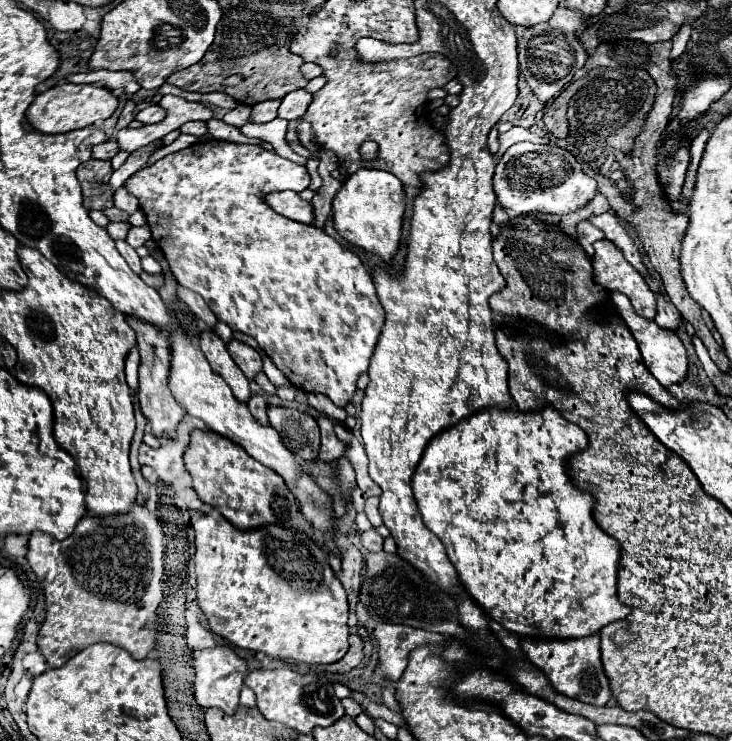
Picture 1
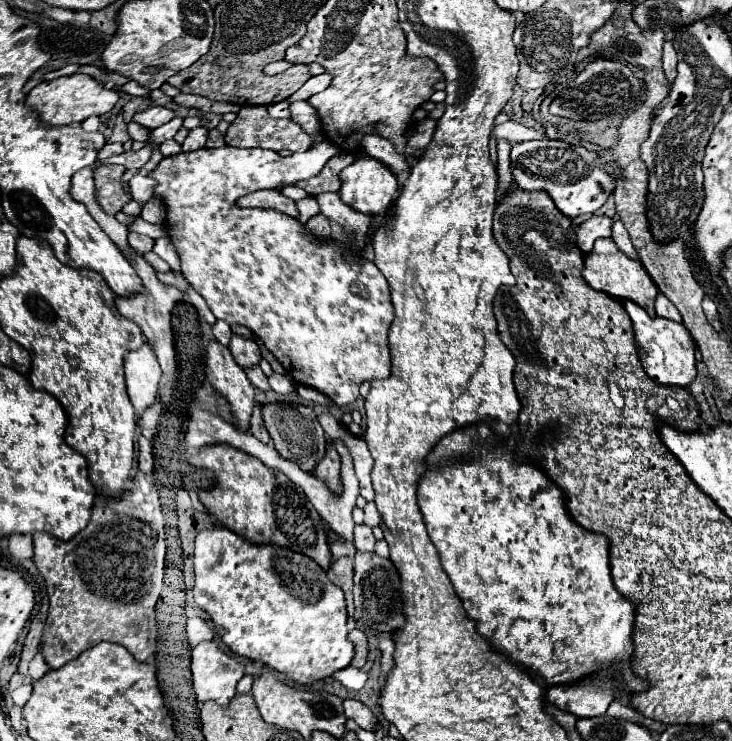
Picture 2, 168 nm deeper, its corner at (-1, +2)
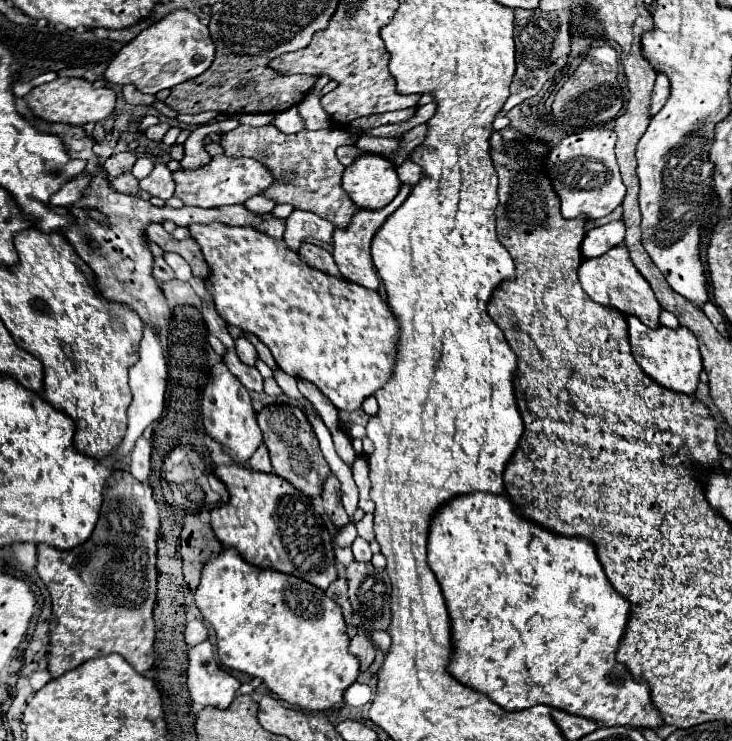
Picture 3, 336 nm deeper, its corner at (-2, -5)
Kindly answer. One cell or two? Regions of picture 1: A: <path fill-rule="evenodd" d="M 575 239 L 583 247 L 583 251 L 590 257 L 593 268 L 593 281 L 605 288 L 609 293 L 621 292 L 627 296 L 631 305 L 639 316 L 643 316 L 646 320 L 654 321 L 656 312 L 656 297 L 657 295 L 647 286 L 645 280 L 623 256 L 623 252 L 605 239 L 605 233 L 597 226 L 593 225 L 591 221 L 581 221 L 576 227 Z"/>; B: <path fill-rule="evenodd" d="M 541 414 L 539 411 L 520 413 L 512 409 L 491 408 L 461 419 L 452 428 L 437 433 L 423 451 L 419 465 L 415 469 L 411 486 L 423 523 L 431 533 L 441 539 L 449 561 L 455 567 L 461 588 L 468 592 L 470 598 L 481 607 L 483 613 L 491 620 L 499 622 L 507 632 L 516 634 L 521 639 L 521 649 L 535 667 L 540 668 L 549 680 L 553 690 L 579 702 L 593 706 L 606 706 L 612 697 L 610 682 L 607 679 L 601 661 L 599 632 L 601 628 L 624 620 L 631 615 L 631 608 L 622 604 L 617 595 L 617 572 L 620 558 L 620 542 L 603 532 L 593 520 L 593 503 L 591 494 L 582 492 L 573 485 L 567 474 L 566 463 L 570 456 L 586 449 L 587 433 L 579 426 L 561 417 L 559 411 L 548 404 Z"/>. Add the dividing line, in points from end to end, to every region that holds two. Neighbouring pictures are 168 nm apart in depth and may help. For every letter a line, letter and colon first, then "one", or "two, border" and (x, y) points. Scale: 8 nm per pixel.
A: two, border (604, 239), (598, 239), (592, 245), (592, 257)
B: two, border (597, 635), (595, 633), (568, 639), (523, 638), (521, 640)

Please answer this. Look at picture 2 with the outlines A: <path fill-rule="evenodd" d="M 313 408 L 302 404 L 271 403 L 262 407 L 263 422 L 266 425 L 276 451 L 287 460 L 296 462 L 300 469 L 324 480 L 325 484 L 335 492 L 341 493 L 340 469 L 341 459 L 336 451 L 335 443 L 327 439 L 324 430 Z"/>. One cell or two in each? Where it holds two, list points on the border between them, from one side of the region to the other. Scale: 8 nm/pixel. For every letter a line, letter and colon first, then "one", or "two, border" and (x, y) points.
A: two, border (328, 440), (321, 460), (314, 467), (314, 471)

